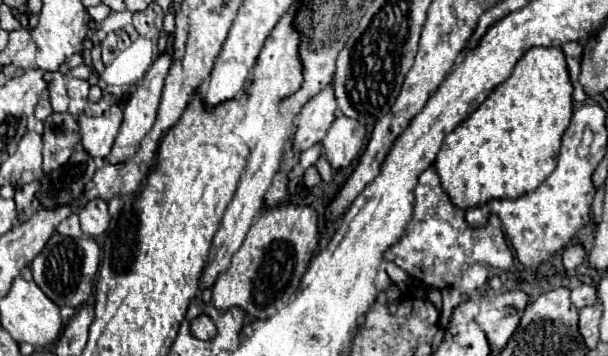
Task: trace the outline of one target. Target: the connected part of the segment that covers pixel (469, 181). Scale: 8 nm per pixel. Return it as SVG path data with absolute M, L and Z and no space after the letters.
M535 47L525 53L511 77L499 85L479 109L465 119L455 131L445 137L445 145L435 159L435 169L441 177L445 193L461 209L477 207L489 199L517 199L523 193L535 191L555 169L561 137L573 115L573 85L567 71L565 53L561 47Z

